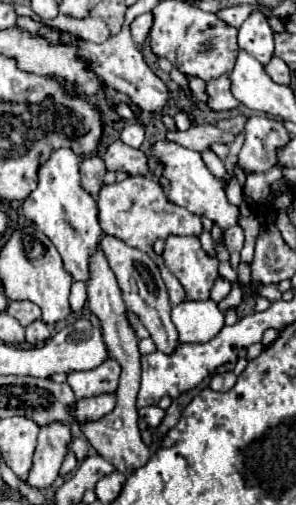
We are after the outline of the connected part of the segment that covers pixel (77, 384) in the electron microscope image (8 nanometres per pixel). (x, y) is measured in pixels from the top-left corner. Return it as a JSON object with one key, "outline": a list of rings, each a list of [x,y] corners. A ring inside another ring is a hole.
{"outline":[[[108,358],[94,370],[68,374],[68,384],[76,398],[96,398],[102,394],[116,394],[122,368],[114,358]]]}

